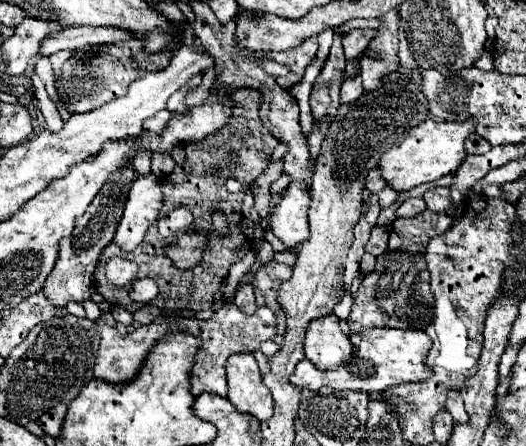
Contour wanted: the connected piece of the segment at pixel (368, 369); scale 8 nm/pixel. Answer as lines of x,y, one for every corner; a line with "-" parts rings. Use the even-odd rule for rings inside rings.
366,329
362,331
360,347
354,349
354,353
344,365
330,371
318,371
314,363
302,359
296,365
296,371
290,377
290,381
300,389
310,389
310,391
318,391
320,387
332,387
336,391
366,391
366,393
384,391
388,387
396,387
408,381
426,379
430,375
430,369
426,365
428,351
430,351
430,337
424,331

